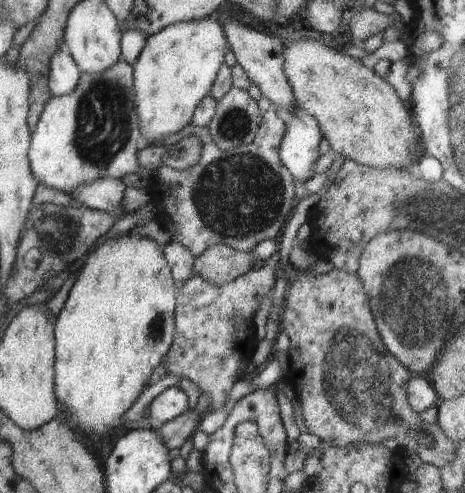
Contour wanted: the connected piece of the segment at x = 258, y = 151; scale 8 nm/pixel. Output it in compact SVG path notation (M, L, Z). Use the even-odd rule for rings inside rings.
M271 107L263 114L254 140L250 144L232 150L220 150L214 144L207 127L198 127L191 122L182 130L178 130L178 134L166 138L166 142L180 142L182 138L196 136L202 144L202 154L198 164L194 164L188 170L174 170L168 166L160 166L155 171L154 182L147 188L149 199L155 202L157 219L170 232L171 242L186 247L195 257L216 244L250 252L264 240L277 242L299 200L295 194L295 180L280 160L280 142L284 138L284 132L286 123L283 116Z

